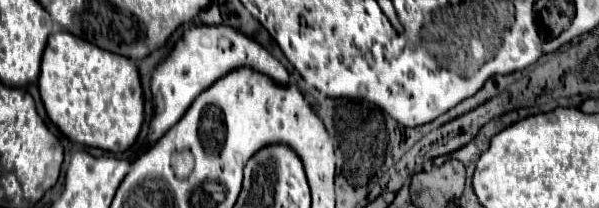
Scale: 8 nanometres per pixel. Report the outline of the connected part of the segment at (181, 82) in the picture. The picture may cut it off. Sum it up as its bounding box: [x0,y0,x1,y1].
[149,26,289,140]

